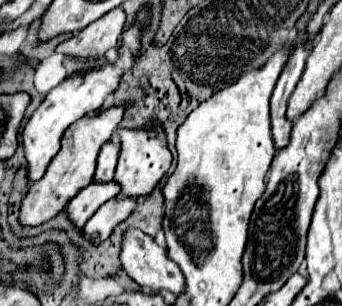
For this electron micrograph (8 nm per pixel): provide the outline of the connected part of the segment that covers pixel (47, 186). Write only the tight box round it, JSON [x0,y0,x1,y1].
[19,107,123,227]

